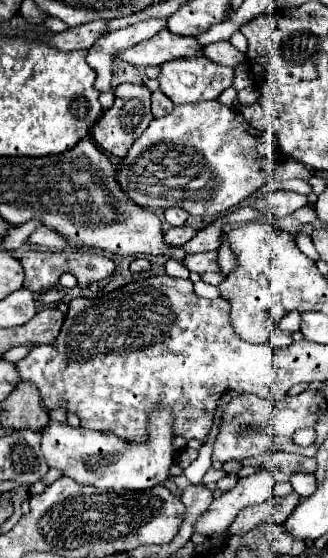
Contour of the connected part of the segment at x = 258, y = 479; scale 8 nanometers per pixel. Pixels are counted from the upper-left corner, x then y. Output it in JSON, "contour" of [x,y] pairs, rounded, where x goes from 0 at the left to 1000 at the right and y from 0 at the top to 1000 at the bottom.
{"contour":[[[793,839],[793,846],[756,857],[738,857],[707,878],[671,885],[640,903],[640,910],[598,932],[591,957],[628,964],[683,957],[738,910],[799,903],[829,889],[829,867],[829,849],[811,839]]]}

